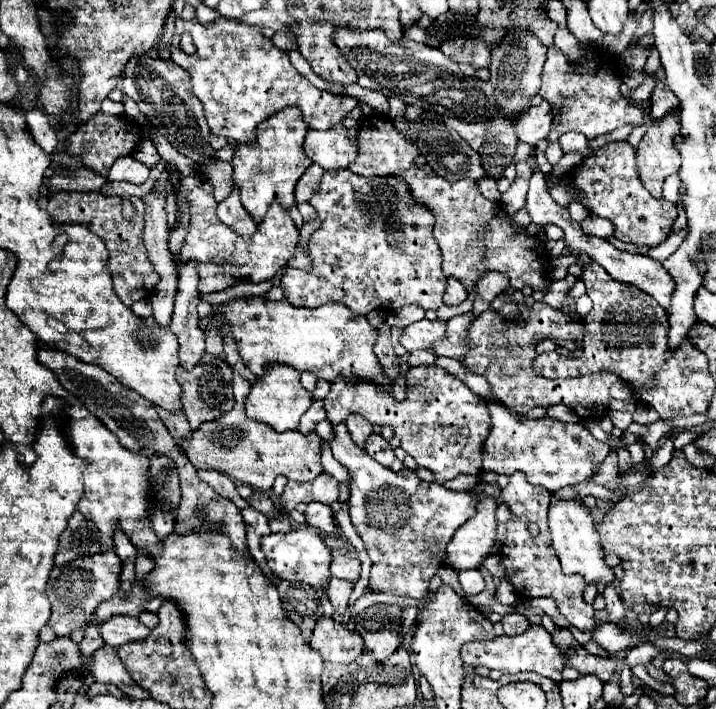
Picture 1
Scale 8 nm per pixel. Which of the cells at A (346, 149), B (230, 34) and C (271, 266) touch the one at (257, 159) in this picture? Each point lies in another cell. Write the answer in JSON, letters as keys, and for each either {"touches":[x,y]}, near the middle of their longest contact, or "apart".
{"A":{"touches":[303,148]},"B":{"touches":[275,114]},"C":{"touches":[270,207]}}

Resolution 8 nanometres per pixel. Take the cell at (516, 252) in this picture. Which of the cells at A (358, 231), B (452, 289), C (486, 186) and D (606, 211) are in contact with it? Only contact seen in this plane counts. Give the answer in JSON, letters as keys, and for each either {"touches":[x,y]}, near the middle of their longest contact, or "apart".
{"A":{"touches":[433,219]},"B":{"touches":[459,281]},"C":{"touches":[483,194]},"D":"apart"}

